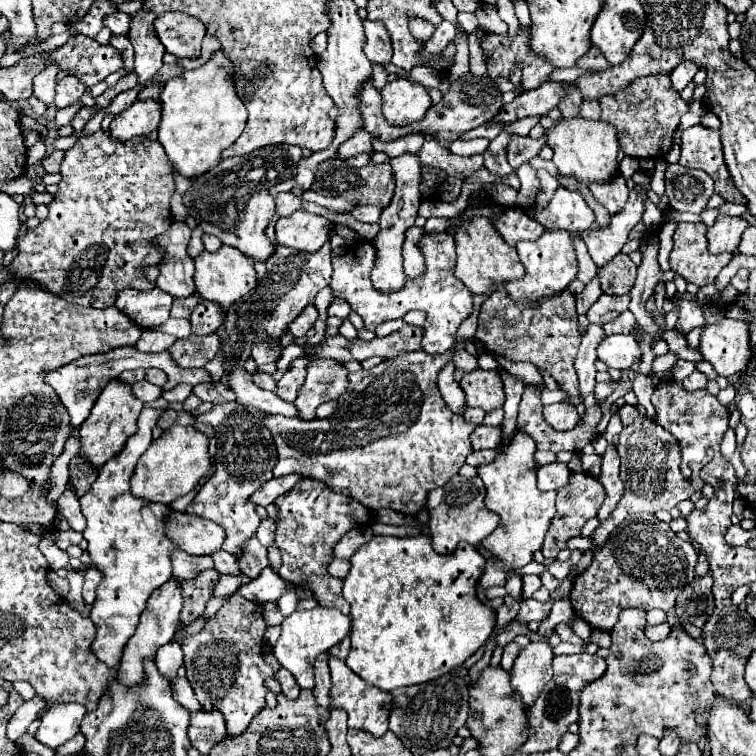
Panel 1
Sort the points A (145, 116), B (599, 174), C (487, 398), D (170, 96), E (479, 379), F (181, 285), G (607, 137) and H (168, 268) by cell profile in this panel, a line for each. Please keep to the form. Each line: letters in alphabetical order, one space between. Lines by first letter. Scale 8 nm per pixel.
A
B G
C E
D
F H

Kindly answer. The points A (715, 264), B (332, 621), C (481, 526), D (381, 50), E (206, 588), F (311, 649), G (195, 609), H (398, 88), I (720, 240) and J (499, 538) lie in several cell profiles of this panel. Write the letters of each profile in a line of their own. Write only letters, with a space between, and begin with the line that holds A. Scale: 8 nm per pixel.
A
B F
C
D
E G
H
I
J

